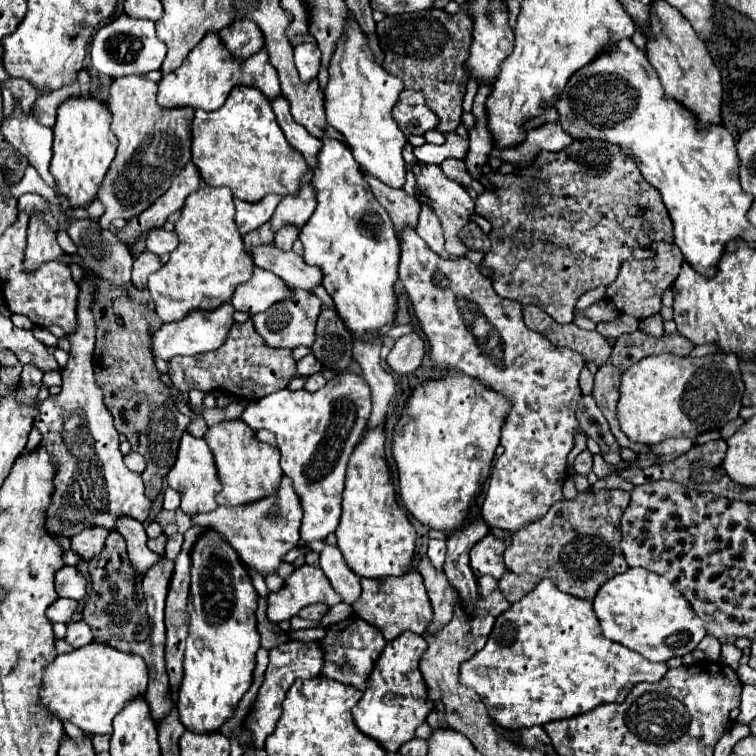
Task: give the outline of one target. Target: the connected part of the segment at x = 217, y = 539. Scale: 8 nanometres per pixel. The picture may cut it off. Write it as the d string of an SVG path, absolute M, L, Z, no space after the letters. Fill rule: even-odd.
M204 529L198 543L192 549L192 583L190 583L190 633L186 639L184 653L184 679L178 693L178 711L180 721L192 733L210 733L220 731L220 727L230 719L252 685L254 657L260 649L260 635L256 631L256 601L258 593L252 587L250 575L242 565L238 553L228 545L228 541L214 529Z

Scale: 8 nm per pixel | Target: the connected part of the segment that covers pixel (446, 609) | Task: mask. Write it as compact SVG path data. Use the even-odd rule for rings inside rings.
M426 555L418 563L418 571L420 571L422 579L424 579L424 587L428 591L428 597L430 597L432 609L434 609L434 621L430 623L428 631L436 633L452 619L456 591L452 589L448 577L442 571L436 573L436 569L432 569L432 563L428 561Z

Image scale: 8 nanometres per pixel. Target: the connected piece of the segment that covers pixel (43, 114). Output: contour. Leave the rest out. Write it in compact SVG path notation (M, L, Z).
M77 82L66 85L66 87L60 87L60 89L52 91L50 95L40 95L34 103L34 115L42 125L54 127L58 105L62 105L70 97L80 97L80 95L82 93L80 93L80 85Z

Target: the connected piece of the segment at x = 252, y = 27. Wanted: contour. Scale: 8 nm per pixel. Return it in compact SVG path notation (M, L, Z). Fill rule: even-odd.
M238 19L228 25L228 29L220 31L222 41L236 57L250 57L264 45L264 35L260 33L260 27L254 21Z

